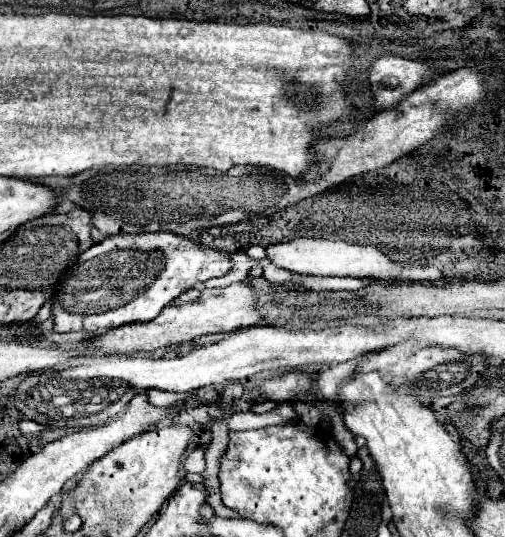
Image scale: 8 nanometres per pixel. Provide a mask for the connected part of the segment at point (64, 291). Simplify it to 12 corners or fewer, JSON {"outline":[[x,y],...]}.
{"outline":[[113,235],[59,281],[53,331],[151,321],[233,255]]}

